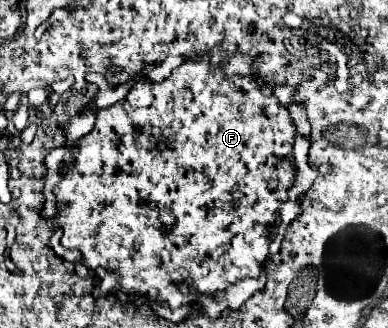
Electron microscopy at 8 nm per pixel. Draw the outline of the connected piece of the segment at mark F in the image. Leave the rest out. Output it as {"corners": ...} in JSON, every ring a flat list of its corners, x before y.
{"corners":[[204,56,204,58,200,58,200,60,188,60,188,62,184,62,182,66,178,66,178,68,170,74,170,78,166,78,166,80,160,82,160,84,152,84,148,78,142,76,142,78,136,80,136,84,134,84,132,90,128,92,126,100,114,104,112,108,98,110,94,130,80,142,80,150,78,150,78,154,76,154,74,168,70,168,70,170,66,172,66,178,54,188,54,194,56,194,56,200,58,200,56,206,58,206,58,212,60,212,58,218,56,218,56,222,58,222,58,226,64,230,64,236,62,236,60,242,62,242,66,248,78,248,78,250,82,252,82,260,84,260,84,264,86,264,88,268,96,270,98,266,104,266,104,268,110,270,110,272,118,272,118,274,122,276,122,288,114,288,116,294,118,294,118,290,124,290,126,294,138,294,138,296,144,296,144,298,150,298,150,300,166,300,166,302,170,304,170,308,178,308,180,304,198,302,198,300,194,298,194,292,216,294,218,290,226,290,230,284,242,280,244,276,258,276,258,274,260,274,260,264,268,258,268,246,270,246,270,242,274,240,274,234,276,234,278,208,280,208,280,204,288,198,288,196,286,196,286,190,292,186,292,172,294,172,294,168,292,168,292,164,290,164,290,158,292,158,292,138,294,138,294,134,296,134,296,128,294,128,294,124,292,124,292,120,290,120,290,114,288,114,288,110,286,110,284,106,280,106,280,104,276,102,272,90,268,90,264,84,260,86,256,80,252,80,252,76,230,78,230,80,224,78,220,70,210,70,210,66,208,66,208,56]]}

